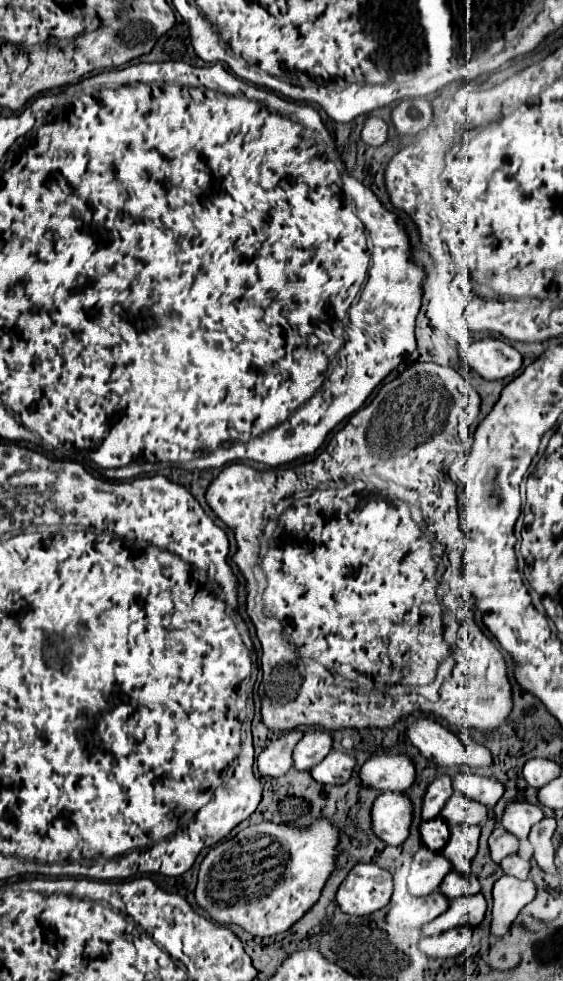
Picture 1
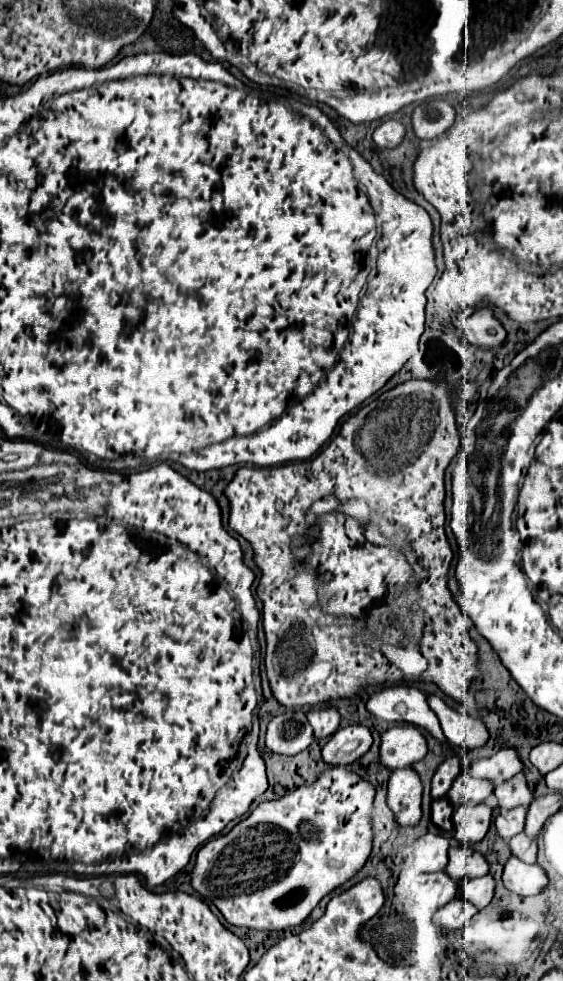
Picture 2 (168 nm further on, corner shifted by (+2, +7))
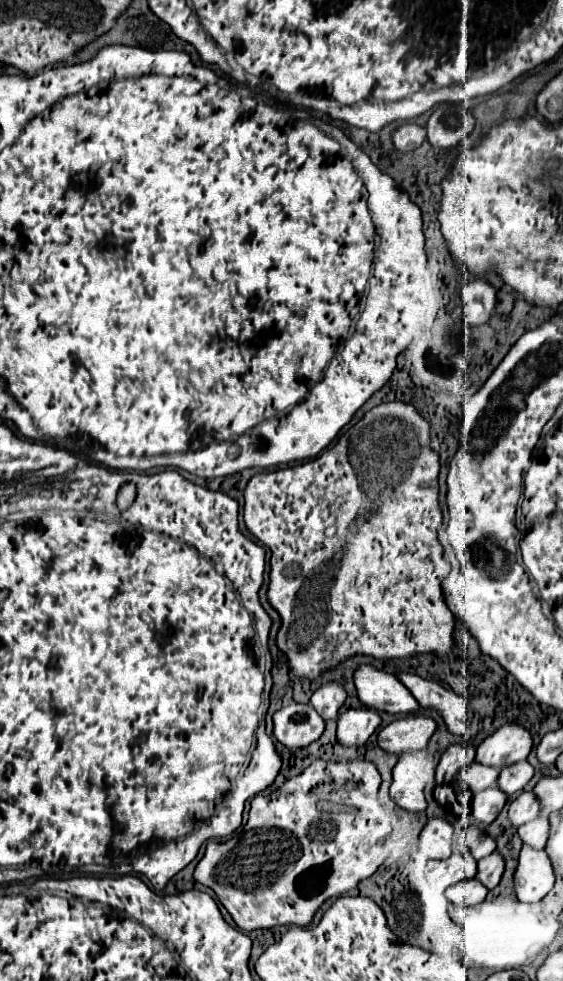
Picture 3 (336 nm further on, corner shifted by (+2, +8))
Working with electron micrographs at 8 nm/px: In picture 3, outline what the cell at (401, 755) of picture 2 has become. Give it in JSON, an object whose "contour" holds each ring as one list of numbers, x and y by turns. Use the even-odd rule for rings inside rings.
{"contour":[[410,714,384,726,378,734,378,744,392,754,402,754,406,750,422,750,426,748,434,730,434,718,424,714]]}

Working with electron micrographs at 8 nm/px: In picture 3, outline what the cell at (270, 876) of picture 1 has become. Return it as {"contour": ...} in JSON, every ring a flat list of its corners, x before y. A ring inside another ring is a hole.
{"contour":[[314,760,302,774,286,780,278,790,270,792,270,794,258,794,252,800,252,808,250,808,250,816,248,816,248,824,238,830,236,834,232,834,232,838,228,840,210,840,206,844,206,852,202,856,202,860,198,862,196,870,194,870,194,878,200,884,206,884,208,888,212,888,220,902,224,904,224,908,232,914,236,926,244,932,256,930,256,928,272,928,272,926,280,926,280,924,298,924,298,926,308,926,312,922,312,916,316,914,316,910,334,896,342,896,348,890,356,888,362,880,370,878,388,858,388,848,386,848,386,840,388,834,392,834,392,826,388,820,386,810,380,806,378,802,378,788,380,788,380,774,376,770,376,766,368,760,352,760,352,762,330,762,330,760]]}

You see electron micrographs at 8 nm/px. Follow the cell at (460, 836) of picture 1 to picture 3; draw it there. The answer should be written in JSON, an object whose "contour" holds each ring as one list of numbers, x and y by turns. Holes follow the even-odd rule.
{"contour":[[496,786,474,794,474,798,472,798,472,816,474,816,474,820,482,822,482,824,494,822,494,818,504,808,506,800,508,800,508,794,500,792,500,788,496,788]]}

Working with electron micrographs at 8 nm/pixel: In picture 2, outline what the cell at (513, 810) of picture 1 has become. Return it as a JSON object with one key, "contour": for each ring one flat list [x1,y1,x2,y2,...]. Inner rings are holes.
{"contour":[[518,773,512,779,500,783,498,789,494,789,494,795,496,795,498,807,502,811,508,811,508,809,514,809,514,807,520,807,520,805,530,807,530,803,534,801,534,795,530,793,522,773]]}

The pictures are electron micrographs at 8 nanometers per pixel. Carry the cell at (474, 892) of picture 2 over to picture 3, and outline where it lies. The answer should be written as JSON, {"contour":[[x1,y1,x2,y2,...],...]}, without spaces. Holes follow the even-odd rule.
{"contour":[[492,852,492,856,486,856,478,862,478,874,476,878,488,888,496,888,504,872,504,856,500,852]]}

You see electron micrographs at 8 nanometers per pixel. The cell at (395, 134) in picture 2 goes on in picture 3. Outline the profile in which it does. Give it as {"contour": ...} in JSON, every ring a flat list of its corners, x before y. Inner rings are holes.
{"contour":[[404,124,394,132,392,140,400,152,412,152,420,148,422,142,426,140,426,128,416,126,416,124]]}

